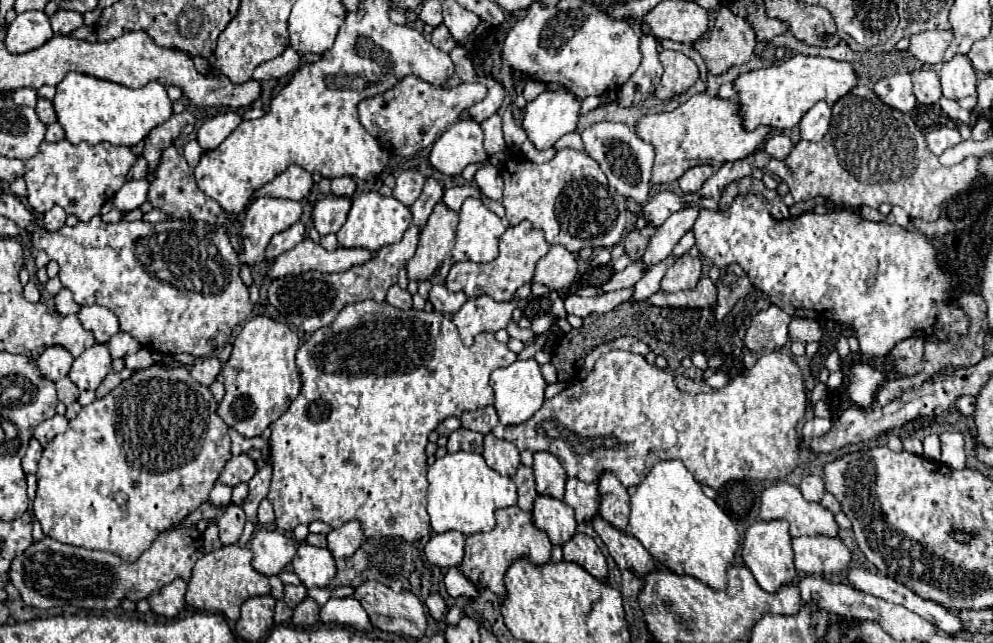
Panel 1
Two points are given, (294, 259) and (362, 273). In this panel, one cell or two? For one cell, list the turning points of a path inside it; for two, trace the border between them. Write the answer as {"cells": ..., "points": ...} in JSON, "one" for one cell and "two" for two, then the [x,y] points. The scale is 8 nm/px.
{"cells":"two","points":[[269,280],[284,278],[291,274],[302,274],[308,271],[324,273],[342,272],[351,268],[351,266],[364,264],[376,254],[376,251]]}

